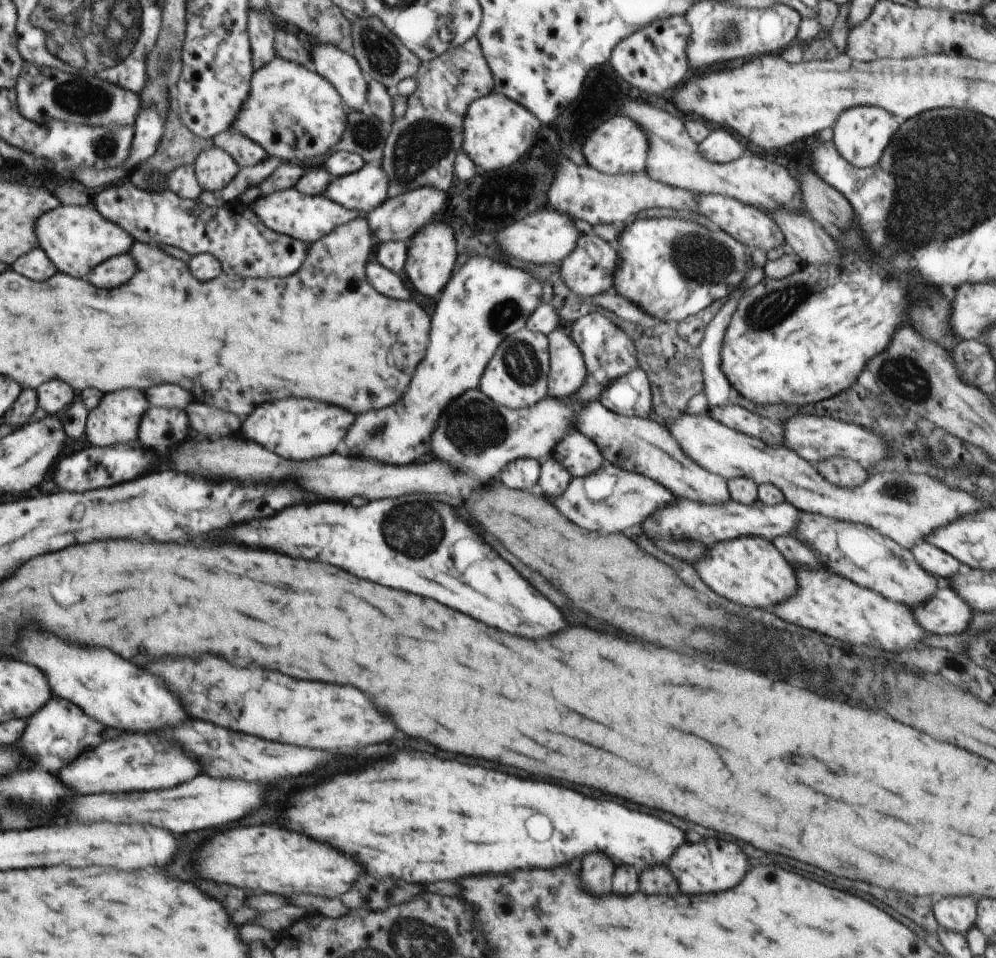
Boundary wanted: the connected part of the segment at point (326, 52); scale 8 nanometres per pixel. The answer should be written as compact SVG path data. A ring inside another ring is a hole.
M316 44L312 48L311 69L326 78L348 111L362 112L367 102L368 79L352 55L332 44Z

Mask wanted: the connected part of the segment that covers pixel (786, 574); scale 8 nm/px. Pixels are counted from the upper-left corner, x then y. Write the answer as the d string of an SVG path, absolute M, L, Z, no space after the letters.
M742 535L711 545L705 556L706 558L696 562L698 576L716 594L736 604L744 604L750 608L770 608L796 590L795 570L770 539Z

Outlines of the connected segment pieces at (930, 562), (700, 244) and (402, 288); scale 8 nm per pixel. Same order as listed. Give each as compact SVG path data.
M918 542L913 545L911 551L914 558L917 558L918 564L935 576L940 583L954 577L954 574L959 574L958 568L961 562L933 544Z
M636 218L632 224L622 227L622 232L618 236L618 240L614 242L618 256L620 256L620 264L614 272L614 290L617 294L620 294L623 298L626 298L629 302L636 304L639 308L642 308L644 312L648 312L655 320L668 324L669 321L680 323L686 318L701 314L705 308L708 308L710 304L716 302L716 300L722 300L729 296L739 284L746 278L746 274L753 268L753 261L751 256L751 249L740 242L736 242L734 238L730 238L728 234L724 232L712 232L708 230L706 226L698 224L698 222L690 222L690 220L680 220L680 218Z
M373 257L366 262L366 278L375 291L390 300L394 298L408 301L410 299L410 290L406 288L404 280L398 274L379 264Z

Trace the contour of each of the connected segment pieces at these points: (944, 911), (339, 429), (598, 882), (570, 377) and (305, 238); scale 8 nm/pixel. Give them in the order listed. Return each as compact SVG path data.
M964 896L942 898L934 904L933 914L940 927L965 935L977 919L976 900Z
M286 398L278 402L268 402L266 406L258 406L258 410L254 410L254 414L250 414L250 418L246 416L246 420L242 422L240 434L242 436L246 434L246 438L250 438L250 441L280 454L282 458L312 460L336 452L338 442L344 438L354 418L356 418L354 414L338 406L314 400Z
M588 852L582 858L582 886L590 894L606 894L612 890L614 862L602 852Z
M560 329L547 336L550 354L547 397L564 399L586 382L586 362L578 346Z
M295 187L282 190L281 192L261 195L251 207L254 214L261 218L264 226L269 227L270 230L276 233L300 240L306 245L321 240L334 228L342 226L342 224L346 224L346 222L350 222L350 220L362 215L361 212L356 212L356 210L346 210L346 208L329 200L326 196L306 196L306 194L298 192Z

